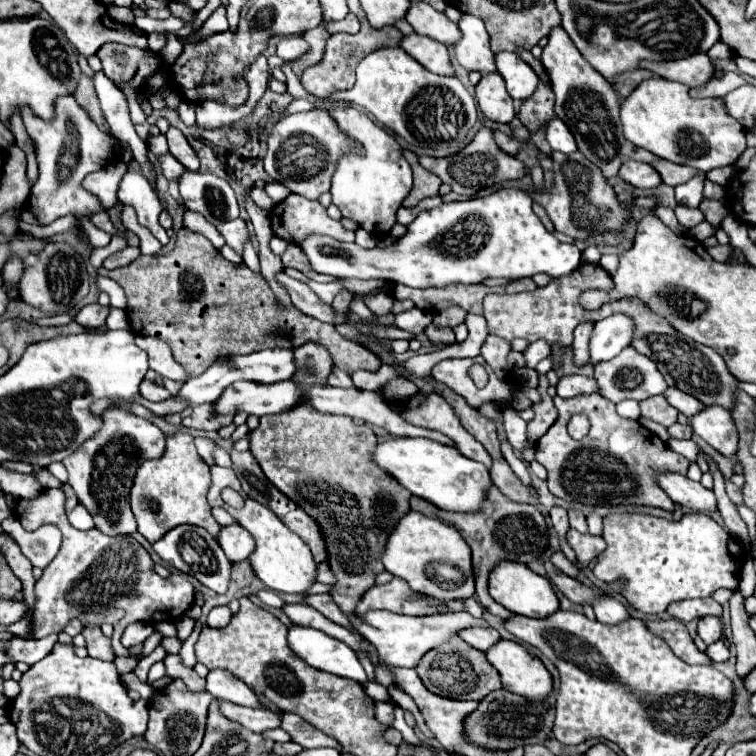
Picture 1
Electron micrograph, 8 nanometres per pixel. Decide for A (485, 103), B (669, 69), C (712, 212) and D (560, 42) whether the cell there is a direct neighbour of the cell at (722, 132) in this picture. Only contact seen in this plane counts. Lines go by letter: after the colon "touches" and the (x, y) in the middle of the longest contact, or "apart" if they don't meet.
A: apart
B: touches (674, 81)
C: apart
D: touches (647, 149)

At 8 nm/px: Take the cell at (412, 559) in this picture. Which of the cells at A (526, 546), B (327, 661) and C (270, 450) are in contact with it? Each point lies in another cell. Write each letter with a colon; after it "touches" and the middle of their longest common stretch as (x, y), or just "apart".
A: touches (460, 535)
B: apart
C: touches (389, 537)

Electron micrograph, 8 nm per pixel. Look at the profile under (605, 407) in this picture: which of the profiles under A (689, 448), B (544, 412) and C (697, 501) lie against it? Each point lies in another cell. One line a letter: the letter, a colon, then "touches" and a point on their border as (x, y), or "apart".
A: touches (676, 452)
B: touches (552, 424)
C: touches (662, 488)

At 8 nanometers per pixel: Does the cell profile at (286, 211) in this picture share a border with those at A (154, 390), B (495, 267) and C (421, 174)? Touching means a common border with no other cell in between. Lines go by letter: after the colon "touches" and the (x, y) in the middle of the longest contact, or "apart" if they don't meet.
A: apart
B: touches (327, 236)
C: apart

